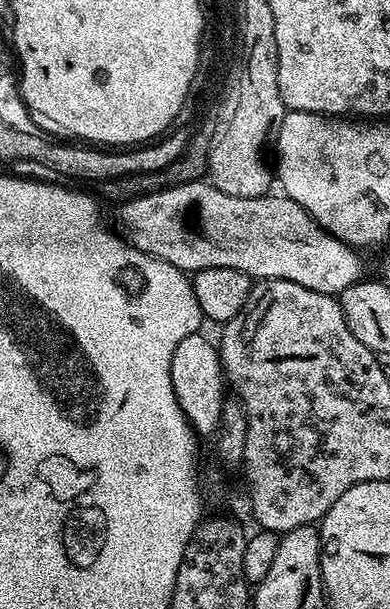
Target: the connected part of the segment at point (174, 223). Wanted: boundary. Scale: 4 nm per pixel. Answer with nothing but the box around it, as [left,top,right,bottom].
[120,180,362,296]

